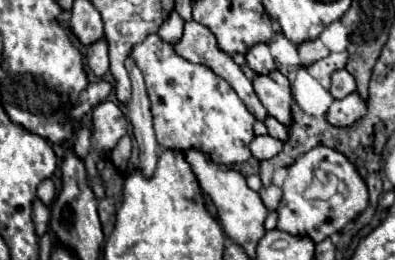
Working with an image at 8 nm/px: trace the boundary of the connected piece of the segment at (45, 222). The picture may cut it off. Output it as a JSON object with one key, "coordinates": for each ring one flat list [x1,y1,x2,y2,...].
{"coordinates":[[41,199,33,201,33,223,37,235,43,235,49,229,49,207,41,203]]}

